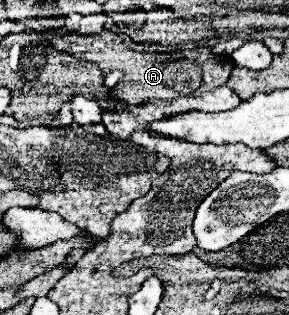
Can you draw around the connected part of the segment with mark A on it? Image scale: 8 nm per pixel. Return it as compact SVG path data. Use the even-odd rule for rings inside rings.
M104 30L102 34L94 36L60 36L54 32L46 32L46 38L66 54L76 58L84 58L86 62L94 62L104 74L112 70L122 70L122 78L116 88L110 92L110 98L124 100L130 104L146 104L150 100L170 100L176 96L200 96L212 88L226 84L234 62L226 56L212 54L210 48L194 48L188 52L188 60L174 60L174 54L148 54L148 52L134 52L130 50L120 36Z

